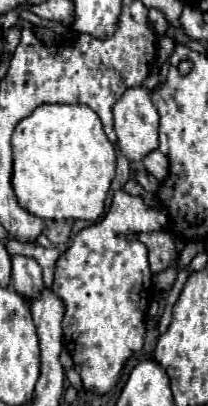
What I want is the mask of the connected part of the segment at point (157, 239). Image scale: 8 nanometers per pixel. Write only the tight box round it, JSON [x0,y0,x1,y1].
[138,230,174,274]

